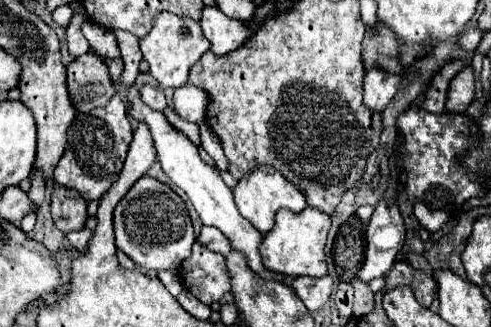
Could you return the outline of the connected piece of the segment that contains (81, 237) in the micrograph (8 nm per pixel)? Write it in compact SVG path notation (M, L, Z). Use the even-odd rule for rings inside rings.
M80 228L78 232L74 230L74 232L66 234L68 242L70 242L70 244L72 244L72 246L74 246L78 252L86 252L86 246L88 246L90 236L92 236L92 230L88 230L88 228Z

